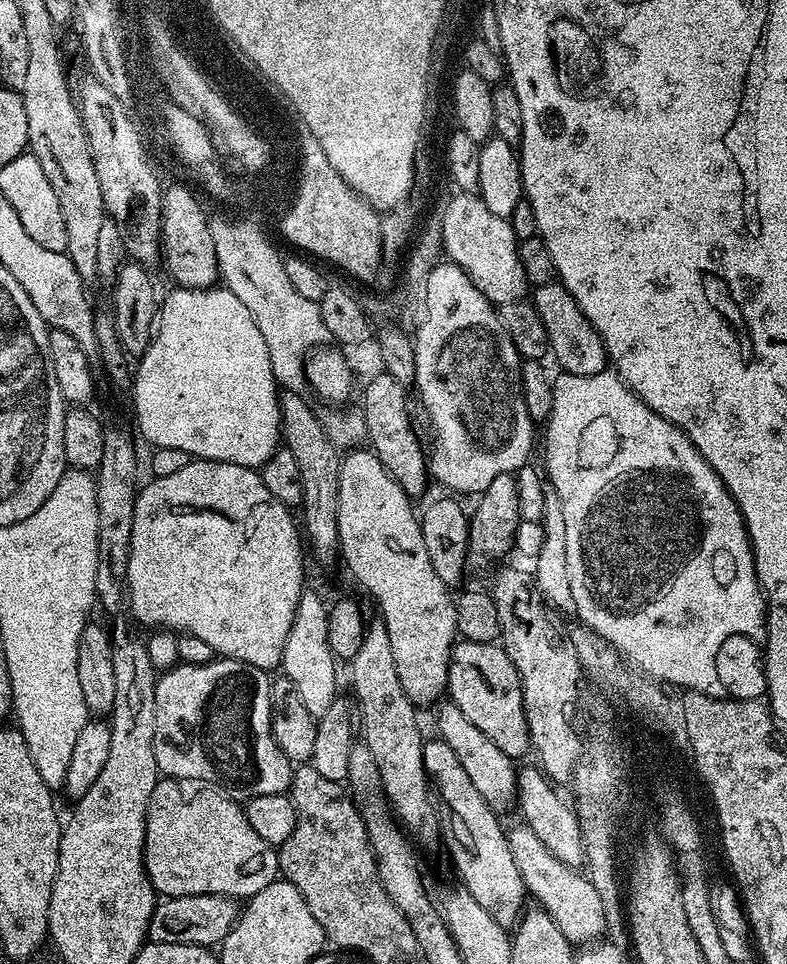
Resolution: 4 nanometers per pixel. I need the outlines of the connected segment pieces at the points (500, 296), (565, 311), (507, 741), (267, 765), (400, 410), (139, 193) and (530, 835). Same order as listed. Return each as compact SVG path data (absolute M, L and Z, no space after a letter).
M456 194L451 197L443 219L443 255L472 279L474 286L492 304L503 306L529 295L530 285L522 270L520 246L508 220L486 210L476 194Z
M553 282L535 285L530 303L538 310L538 318L542 318L542 326L546 326L551 355L553 357L556 355L557 362L561 364L559 367L563 371L585 376L598 374L609 367L608 351L598 330L588 321L586 314L570 294L570 290L566 290L563 284Z
M461 639L453 644L452 657L448 663L446 692L451 703L456 704L458 710L462 710L462 714L466 714L466 718L470 718L470 722L474 722L474 726L478 726L478 730L482 730L482 734L486 734L486 738L490 738L490 742L494 742L494 746L502 750L502 754L519 758L530 752L532 739L528 733L526 710L522 700L522 682L518 678L518 670L514 670L514 662L510 662L506 650L499 643L487 644Z
M217 658L202 666L178 663L175 668L165 671L157 679L154 706L156 707L156 717L154 718L154 742L152 745L154 746L156 770L161 777L173 780L194 780L203 785L214 784L217 788L223 788L233 800L241 802L253 800L262 794L287 793L291 789L294 766L288 761L286 754L282 754L272 733L272 680L265 669L243 664L241 660L227 658Z
M381 371L364 388L364 408L362 415L368 431L366 440L371 451L386 466L386 470L402 486L409 497L417 498L430 484L428 457L426 448L420 445L416 432L412 429L412 420L408 417L408 400L404 397L405 385L399 384L389 372Z
M92 74L85 75L80 80L80 88L78 84L80 121L84 123L107 215L114 218L120 226L125 253L137 264L152 266L162 256L162 183L152 173L148 152L140 141L139 130L124 110L125 103Z
M518 822L513 828L509 827L506 835L510 850L518 862L527 895L534 896L537 899L535 901L548 911L558 930L562 930L562 934L573 946L599 941L605 935L605 925L602 899L599 898L597 885L591 879L588 881L583 876L583 871L559 861L525 822Z

